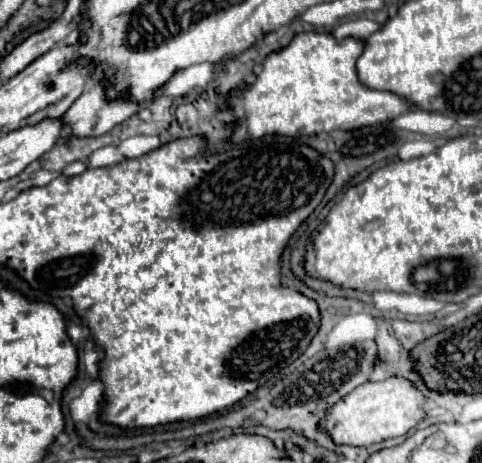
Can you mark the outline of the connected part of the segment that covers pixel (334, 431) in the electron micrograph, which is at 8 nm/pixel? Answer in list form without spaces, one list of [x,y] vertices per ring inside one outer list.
[[[388,377],[384,381],[376,381],[376,383],[364,383],[360,387],[356,387],[354,391],[350,391],[348,395],[344,395],[344,399],[338,399],[328,415],[324,417],[324,431],[328,433],[328,437],[336,443],[336,445],[354,445],[354,447],[368,447],[372,443],[390,439],[390,437],[400,437],[406,435],[408,429],[412,429],[420,419],[424,419],[424,411],[420,411],[420,407],[424,405],[424,397],[406,381],[400,377]]]

